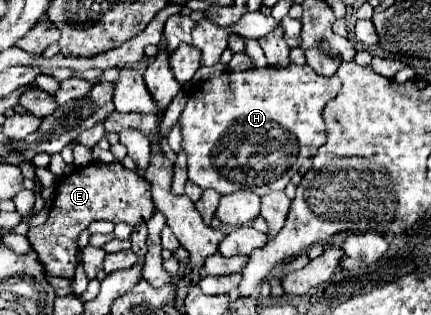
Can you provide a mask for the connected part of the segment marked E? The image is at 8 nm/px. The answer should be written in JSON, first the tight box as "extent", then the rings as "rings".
{"extent":[27,162,155,278],"rings":[[[91,162],[85,168],[75,170],[73,174],[65,176],[57,184],[57,192],[53,198],[53,206],[49,218],[43,226],[31,228],[27,238],[31,248],[37,252],[39,262],[45,266],[45,272],[51,276],[73,278],[77,268],[77,236],[95,220],[109,220],[113,224],[129,224],[137,228],[145,224],[155,212],[153,198],[151,198],[151,184],[135,170],[127,170],[119,162],[99,164]]]}

